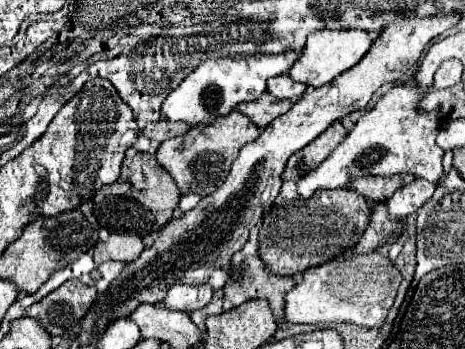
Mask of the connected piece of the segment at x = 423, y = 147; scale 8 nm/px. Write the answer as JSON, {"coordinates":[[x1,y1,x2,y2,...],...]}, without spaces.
{"coordinates":[[396,84,392,86,372,110,358,118,348,136,338,144,338,148,304,180,298,182,298,196,310,198,320,188,342,188,350,178,360,176,392,176,392,174,414,174,436,184,442,172,444,150,436,144,436,134,440,130,440,110,424,112,418,108,424,98,424,88,416,84]]}

